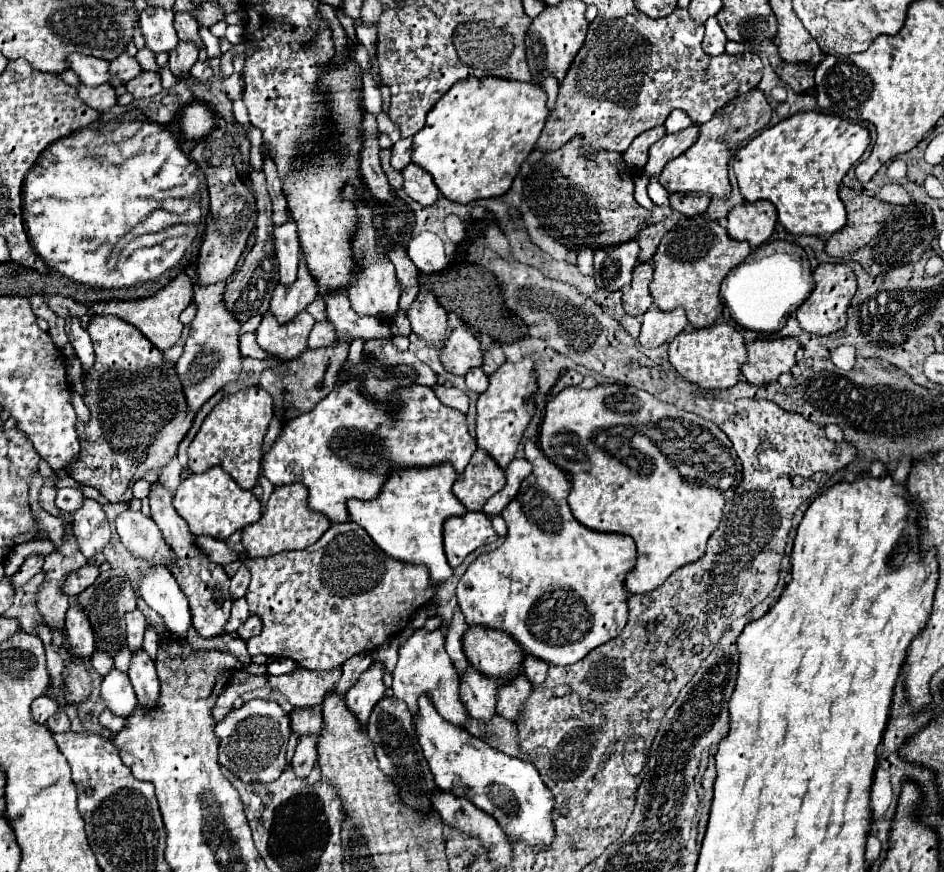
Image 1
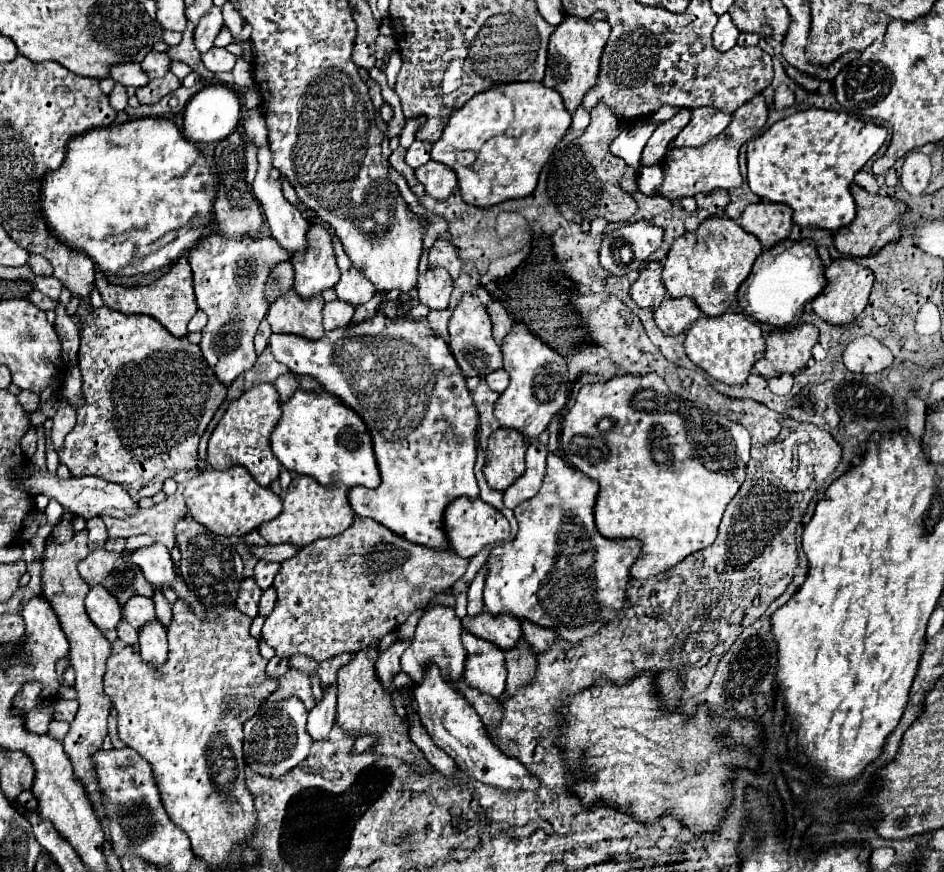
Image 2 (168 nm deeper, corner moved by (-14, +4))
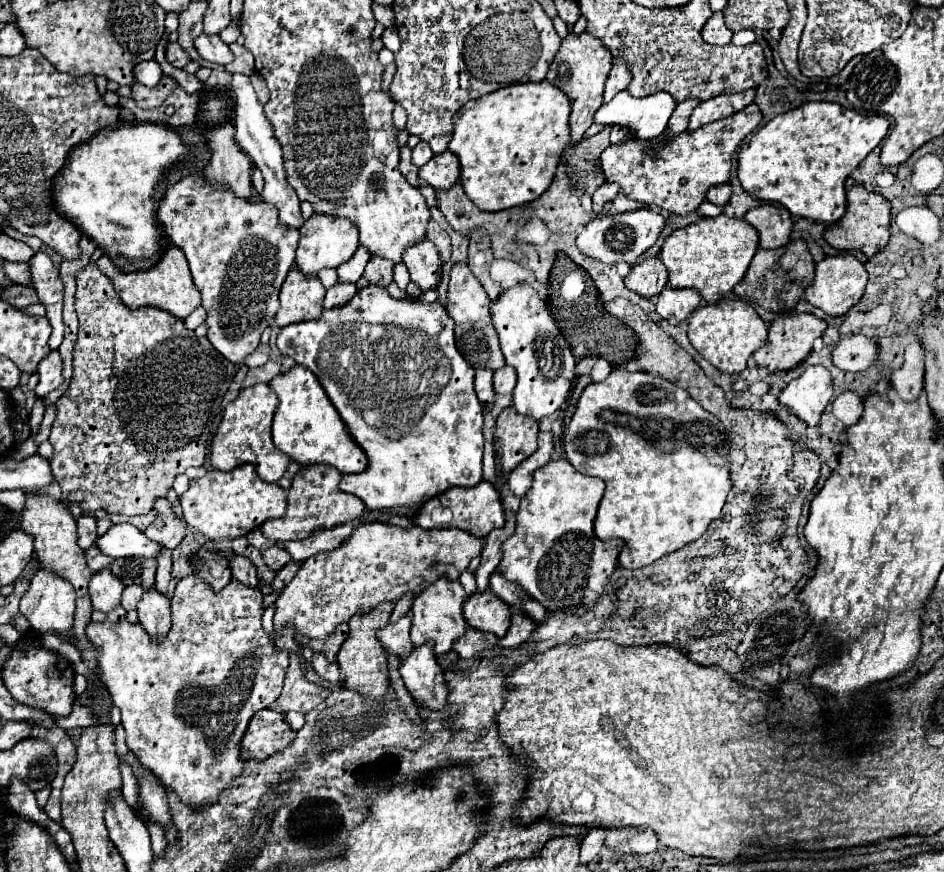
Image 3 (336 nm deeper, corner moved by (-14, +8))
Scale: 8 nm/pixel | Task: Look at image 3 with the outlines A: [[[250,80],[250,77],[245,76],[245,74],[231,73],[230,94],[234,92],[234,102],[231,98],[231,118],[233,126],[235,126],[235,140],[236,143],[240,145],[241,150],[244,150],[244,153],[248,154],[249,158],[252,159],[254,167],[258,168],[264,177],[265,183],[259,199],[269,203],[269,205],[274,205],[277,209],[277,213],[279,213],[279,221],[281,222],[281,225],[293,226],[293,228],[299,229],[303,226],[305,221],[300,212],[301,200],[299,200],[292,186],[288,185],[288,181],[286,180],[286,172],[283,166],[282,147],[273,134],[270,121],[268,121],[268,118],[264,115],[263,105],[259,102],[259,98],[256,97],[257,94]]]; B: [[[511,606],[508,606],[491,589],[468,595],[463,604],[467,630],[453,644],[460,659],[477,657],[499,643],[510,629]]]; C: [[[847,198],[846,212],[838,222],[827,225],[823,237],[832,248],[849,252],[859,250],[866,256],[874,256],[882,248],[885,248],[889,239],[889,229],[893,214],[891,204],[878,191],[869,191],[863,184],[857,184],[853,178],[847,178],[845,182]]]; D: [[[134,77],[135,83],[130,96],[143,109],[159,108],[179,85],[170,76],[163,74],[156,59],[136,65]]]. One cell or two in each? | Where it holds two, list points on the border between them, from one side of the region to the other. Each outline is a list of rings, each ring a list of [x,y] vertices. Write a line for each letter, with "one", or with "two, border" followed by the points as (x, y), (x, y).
A: one
B: two, border (467, 627), (488, 631), (493, 633), (498, 639)
C: one
D: two, border (164, 75), (156, 85), (148, 86), (143, 83), (135, 83)

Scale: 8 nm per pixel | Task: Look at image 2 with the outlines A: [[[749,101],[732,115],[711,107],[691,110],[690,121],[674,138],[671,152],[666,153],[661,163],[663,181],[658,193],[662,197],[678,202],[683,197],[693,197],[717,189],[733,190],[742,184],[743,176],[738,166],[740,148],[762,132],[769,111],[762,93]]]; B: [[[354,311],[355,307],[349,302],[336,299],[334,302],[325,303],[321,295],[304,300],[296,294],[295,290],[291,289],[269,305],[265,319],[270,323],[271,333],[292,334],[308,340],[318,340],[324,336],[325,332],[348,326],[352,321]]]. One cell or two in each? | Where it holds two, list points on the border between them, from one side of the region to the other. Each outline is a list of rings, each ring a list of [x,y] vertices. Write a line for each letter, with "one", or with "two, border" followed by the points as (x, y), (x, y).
A: two, border (731, 115), (727, 126), (705, 143), (698, 146), (672, 147)
B: two, border (325, 303), (322, 306), (321, 312), (322, 326), (325, 331)

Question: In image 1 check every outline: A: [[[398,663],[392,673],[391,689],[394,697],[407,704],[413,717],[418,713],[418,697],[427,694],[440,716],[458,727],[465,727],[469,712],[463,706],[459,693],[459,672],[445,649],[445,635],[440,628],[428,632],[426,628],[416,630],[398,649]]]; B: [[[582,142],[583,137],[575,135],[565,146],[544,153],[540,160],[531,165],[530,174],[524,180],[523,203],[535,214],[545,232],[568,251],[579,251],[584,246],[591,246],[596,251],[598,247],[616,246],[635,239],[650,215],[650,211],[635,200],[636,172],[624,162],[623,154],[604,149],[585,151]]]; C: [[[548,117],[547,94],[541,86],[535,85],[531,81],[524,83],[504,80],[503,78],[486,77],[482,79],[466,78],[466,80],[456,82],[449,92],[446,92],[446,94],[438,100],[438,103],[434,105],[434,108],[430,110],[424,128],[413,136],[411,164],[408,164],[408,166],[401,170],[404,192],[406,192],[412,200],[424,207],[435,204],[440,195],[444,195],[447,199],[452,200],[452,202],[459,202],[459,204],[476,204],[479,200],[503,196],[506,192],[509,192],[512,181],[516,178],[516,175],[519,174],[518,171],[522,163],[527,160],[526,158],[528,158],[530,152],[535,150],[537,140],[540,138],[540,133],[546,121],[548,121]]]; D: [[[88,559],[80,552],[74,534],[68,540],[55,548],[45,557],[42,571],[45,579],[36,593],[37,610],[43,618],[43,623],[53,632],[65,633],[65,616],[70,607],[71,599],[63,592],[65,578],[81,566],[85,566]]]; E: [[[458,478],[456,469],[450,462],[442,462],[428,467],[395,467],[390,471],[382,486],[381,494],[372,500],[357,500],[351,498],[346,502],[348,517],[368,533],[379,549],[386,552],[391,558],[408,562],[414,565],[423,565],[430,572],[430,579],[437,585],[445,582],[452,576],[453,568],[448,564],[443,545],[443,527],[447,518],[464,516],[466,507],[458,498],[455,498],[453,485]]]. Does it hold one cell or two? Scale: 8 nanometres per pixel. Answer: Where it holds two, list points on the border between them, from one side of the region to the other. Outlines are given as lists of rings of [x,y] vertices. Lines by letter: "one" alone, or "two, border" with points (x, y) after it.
A: one
B: one
C: two, border (411, 163), (423, 167), (431, 175), (441, 194)
D: one
E: one

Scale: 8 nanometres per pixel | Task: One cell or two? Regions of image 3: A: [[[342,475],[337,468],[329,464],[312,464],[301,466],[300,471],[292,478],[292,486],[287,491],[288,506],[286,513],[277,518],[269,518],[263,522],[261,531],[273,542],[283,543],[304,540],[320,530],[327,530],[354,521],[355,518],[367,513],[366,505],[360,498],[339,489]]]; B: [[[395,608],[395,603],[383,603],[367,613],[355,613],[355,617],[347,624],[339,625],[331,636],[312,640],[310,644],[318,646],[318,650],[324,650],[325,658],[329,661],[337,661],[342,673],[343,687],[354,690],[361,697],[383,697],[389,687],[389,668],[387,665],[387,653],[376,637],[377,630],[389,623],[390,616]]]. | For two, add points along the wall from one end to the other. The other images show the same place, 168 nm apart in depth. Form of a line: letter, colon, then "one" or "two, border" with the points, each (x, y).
A: one
B: two, border (345, 624), (348, 626), (348, 631), (346, 639), (337, 650), (336, 660)

